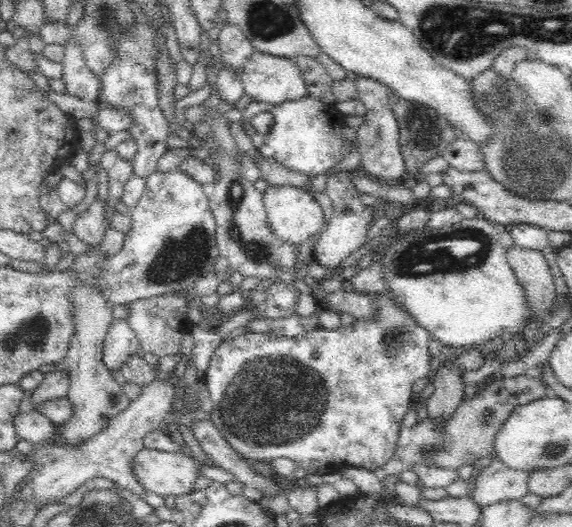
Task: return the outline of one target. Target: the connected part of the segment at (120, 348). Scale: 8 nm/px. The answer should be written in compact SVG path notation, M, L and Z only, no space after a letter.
M115 319L102 347L102 361L110 371L119 369L141 348L138 336L126 319Z

